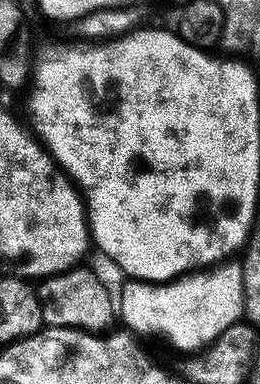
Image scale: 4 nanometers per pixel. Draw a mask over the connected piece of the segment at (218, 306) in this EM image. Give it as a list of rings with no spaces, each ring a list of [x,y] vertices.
[[[228,266],[200,269],[164,283],[123,282],[120,287],[122,296],[118,295],[116,299],[117,314],[135,336],[159,335],[178,351],[201,352],[219,339],[224,329],[243,318],[242,268]]]

